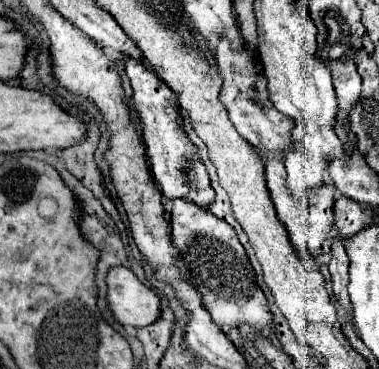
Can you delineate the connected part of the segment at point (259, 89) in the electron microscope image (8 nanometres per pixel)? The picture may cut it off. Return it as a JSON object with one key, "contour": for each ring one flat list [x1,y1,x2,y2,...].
{"contour":[[228,40,218,42,216,50,216,60,222,70,222,92,220,92,220,102,226,106,228,116,232,124,236,126,238,134,254,146,262,146,266,154,276,154,280,158,286,158,290,150,294,150,294,140,292,140,292,122,290,118,284,118,278,110,274,110,268,90,266,90,266,78,264,78,264,68,260,64,260,58,250,54,246,50,246,44,240,46,238,52,230,50]]}

